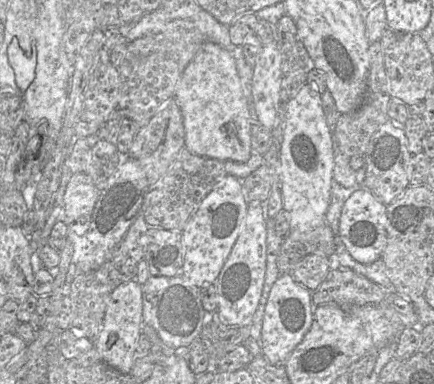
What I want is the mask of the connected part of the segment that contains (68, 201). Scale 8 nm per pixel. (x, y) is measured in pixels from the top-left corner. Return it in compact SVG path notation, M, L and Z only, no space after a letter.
M86 173L73 174L64 199L63 222L68 232L83 236L89 229L100 191Z

